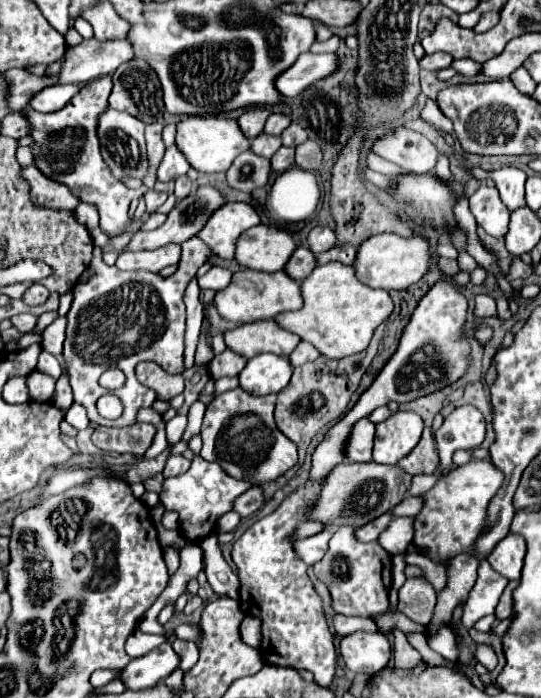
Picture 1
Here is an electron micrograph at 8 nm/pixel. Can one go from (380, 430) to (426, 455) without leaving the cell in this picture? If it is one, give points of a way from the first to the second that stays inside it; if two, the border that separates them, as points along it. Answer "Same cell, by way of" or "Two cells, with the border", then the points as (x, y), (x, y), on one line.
Two cells, with the border (396, 465), (403, 457), (410, 455), (411, 451), (414, 451), (414, 448), (418, 446), (426, 427)

